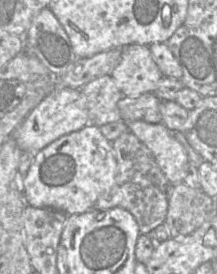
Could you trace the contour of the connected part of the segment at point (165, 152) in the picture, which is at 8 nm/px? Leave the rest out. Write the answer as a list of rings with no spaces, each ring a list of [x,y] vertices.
[[[126,122],[129,130],[152,152],[172,185],[183,183],[189,172],[189,158],[183,145],[162,122]]]

